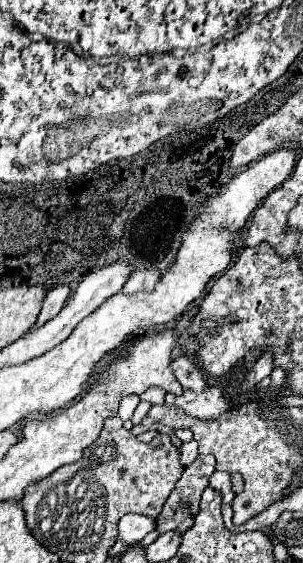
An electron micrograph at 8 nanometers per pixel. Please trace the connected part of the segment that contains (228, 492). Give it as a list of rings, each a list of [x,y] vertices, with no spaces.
[[[215,471],[209,480],[209,486],[222,493],[222,503],[231,503],[235,494],[231,487],[231,477],[227,472]]]

